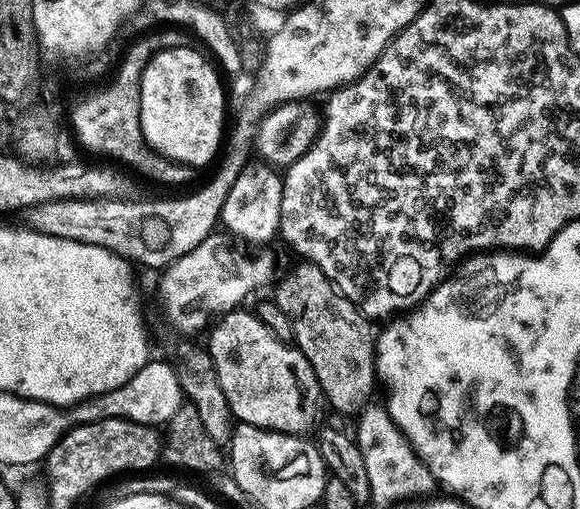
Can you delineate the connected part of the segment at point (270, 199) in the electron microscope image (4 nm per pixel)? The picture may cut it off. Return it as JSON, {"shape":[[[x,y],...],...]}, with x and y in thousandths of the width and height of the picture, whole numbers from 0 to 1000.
{"shape":[[[431,318],[422,324],[412,350],[405,350],[405,365],[391,381],[391,397],[384,397],[379,438],[386,454],[402,468],[410,464],[436,479],[457,483],[469,464],[479,462],[484,446],[484,399],[488,397],[486,340],[472,324],[455,318]]]}

